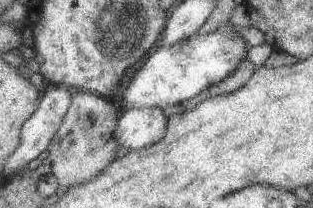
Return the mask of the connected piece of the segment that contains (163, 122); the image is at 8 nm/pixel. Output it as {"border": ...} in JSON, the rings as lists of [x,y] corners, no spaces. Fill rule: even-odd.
{"border":[[[126,107],[114,129],[118,144],[136,150],[160,142],[166,136],[168,116],[160,107]]]}

